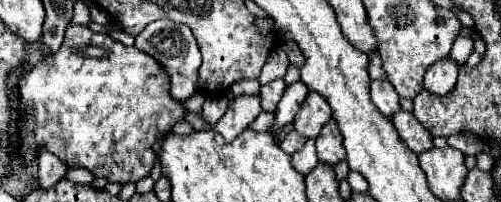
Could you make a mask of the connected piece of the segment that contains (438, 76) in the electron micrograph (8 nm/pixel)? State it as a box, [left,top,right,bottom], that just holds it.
[424,56,458,98]

